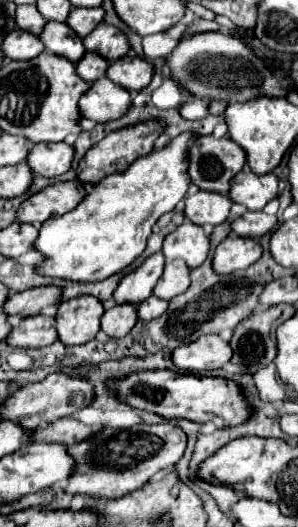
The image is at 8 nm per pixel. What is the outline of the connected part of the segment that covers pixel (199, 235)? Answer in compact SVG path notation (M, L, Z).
M189 220L183 222L177 230L165 236L163 256L165 260L185 260L189 268L197 268L205 262L209 254L209 236L197 224Z

